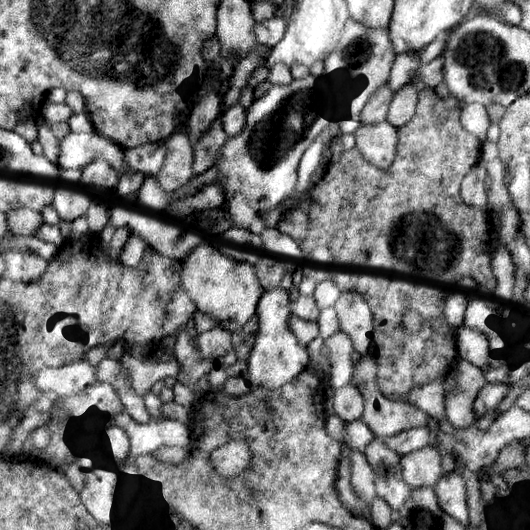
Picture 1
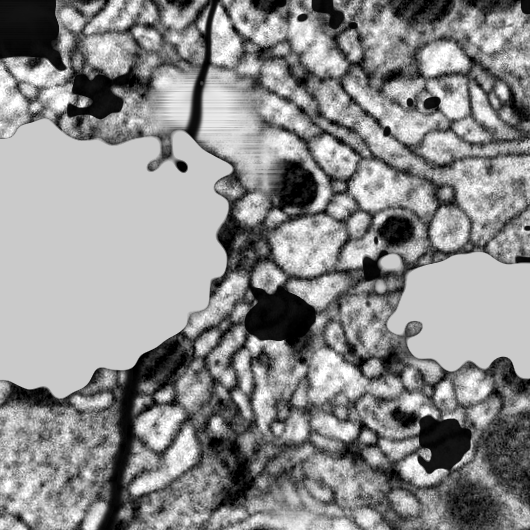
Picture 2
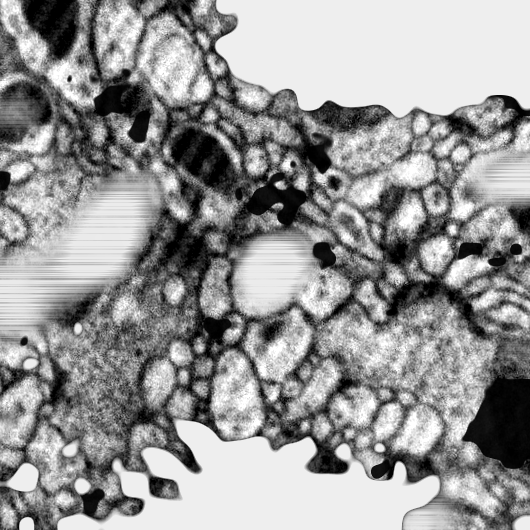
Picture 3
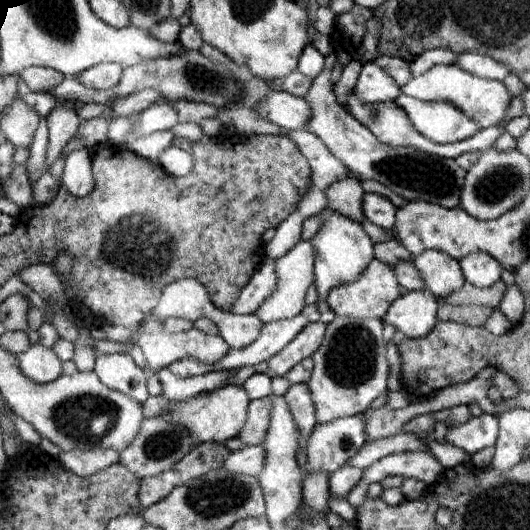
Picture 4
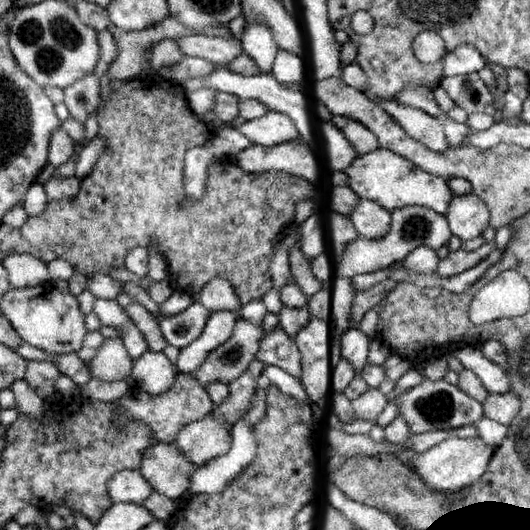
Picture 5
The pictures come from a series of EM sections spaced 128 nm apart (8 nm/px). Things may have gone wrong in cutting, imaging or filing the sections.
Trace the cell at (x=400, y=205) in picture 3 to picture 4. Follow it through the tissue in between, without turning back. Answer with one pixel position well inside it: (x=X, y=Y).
(x=421, y=227)

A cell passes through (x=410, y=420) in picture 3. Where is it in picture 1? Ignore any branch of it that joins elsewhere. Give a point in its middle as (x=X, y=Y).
(x=74, y=378)

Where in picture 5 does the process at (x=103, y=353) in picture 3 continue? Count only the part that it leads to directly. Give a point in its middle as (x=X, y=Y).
(x=135, y=199)

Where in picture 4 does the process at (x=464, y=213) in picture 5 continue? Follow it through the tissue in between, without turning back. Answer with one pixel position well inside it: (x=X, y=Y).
(x=480, y=269)

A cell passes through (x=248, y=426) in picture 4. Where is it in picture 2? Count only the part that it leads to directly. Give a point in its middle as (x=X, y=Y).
(x=196, y=390)

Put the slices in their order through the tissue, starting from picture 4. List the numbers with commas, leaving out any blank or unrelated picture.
4, 2, 5, 1, 3

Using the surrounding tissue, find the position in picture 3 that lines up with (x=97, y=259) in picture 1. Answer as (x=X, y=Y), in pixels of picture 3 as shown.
(x=412, y=313)

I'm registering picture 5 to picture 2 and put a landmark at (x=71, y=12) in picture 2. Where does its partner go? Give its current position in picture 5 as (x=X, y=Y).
(x=87, y=12)

